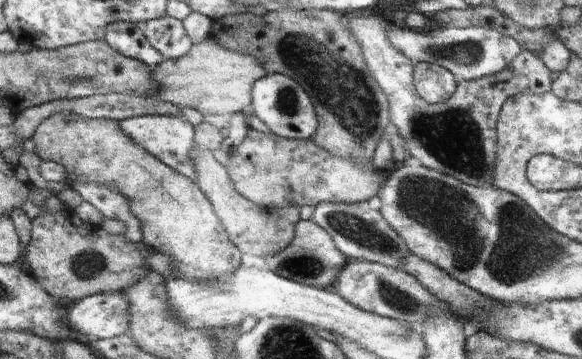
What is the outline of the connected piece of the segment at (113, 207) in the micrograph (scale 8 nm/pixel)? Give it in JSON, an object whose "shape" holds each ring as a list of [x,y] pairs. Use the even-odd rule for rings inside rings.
{"shape":[[[85,183],[72,185],[82,200],[89,202],[106,218],[119,220],[126,226],[125,238],[130,243],[140,243],[143,235],[141,223],[131,214],[129,201],[113,187],[106,187],[99,183]]]}

